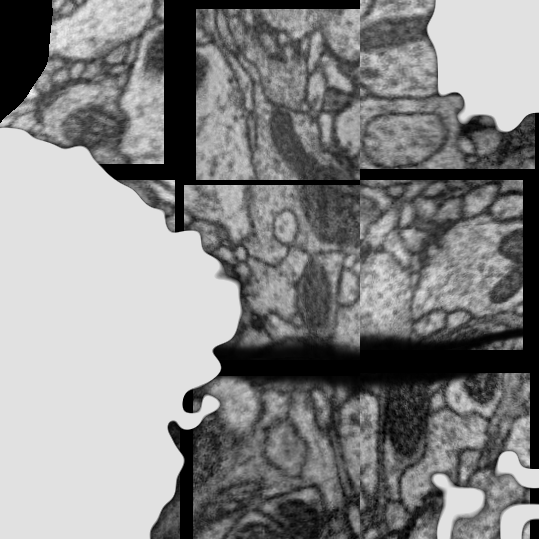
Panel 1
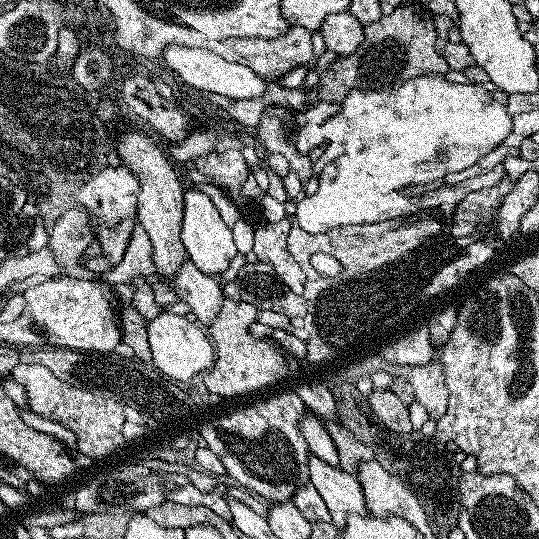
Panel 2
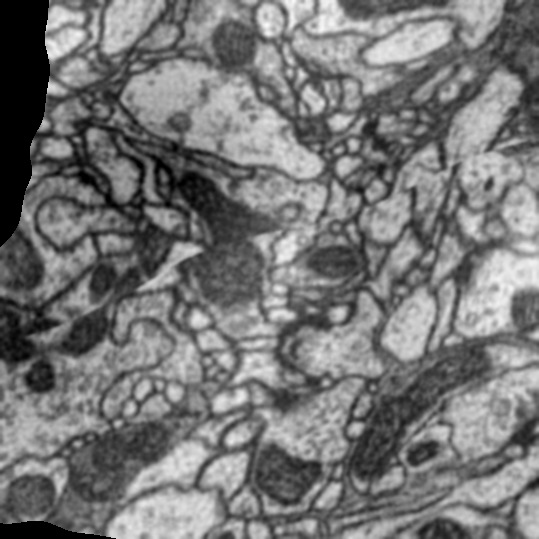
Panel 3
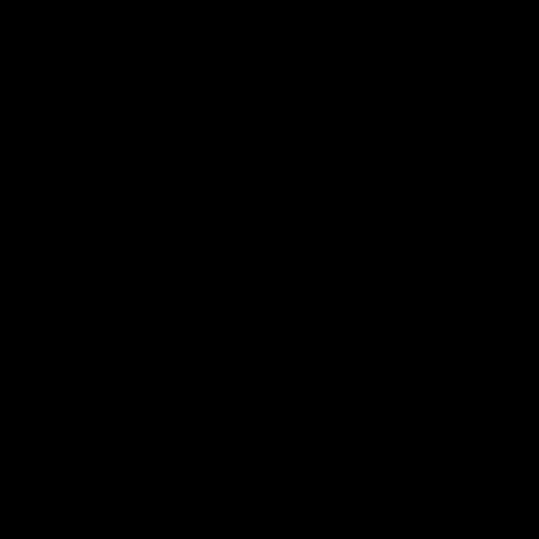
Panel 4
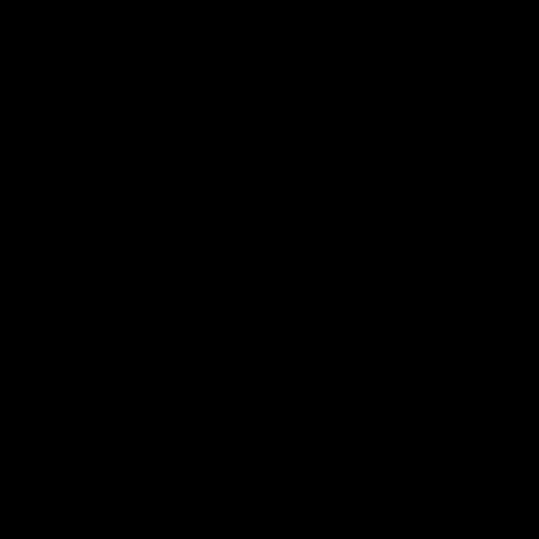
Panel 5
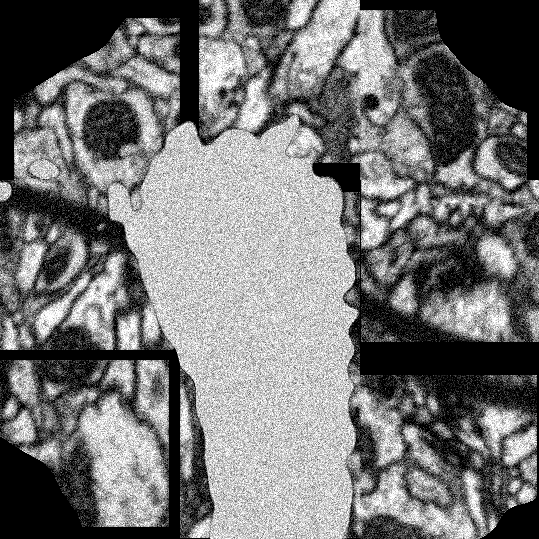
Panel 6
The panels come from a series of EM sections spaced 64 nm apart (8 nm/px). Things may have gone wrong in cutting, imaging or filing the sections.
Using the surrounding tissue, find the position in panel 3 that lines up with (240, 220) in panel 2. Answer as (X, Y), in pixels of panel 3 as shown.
(380, 177)

